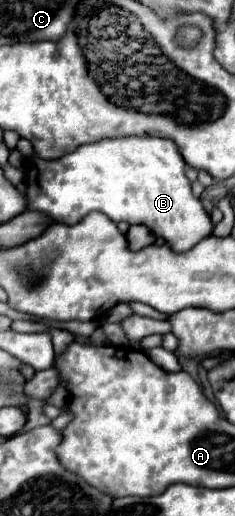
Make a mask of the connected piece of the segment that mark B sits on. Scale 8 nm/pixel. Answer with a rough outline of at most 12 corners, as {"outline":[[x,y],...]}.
{"outline":[[176,144],[32,156],[28,210],[142,224],[174,252],[214,224]]}

